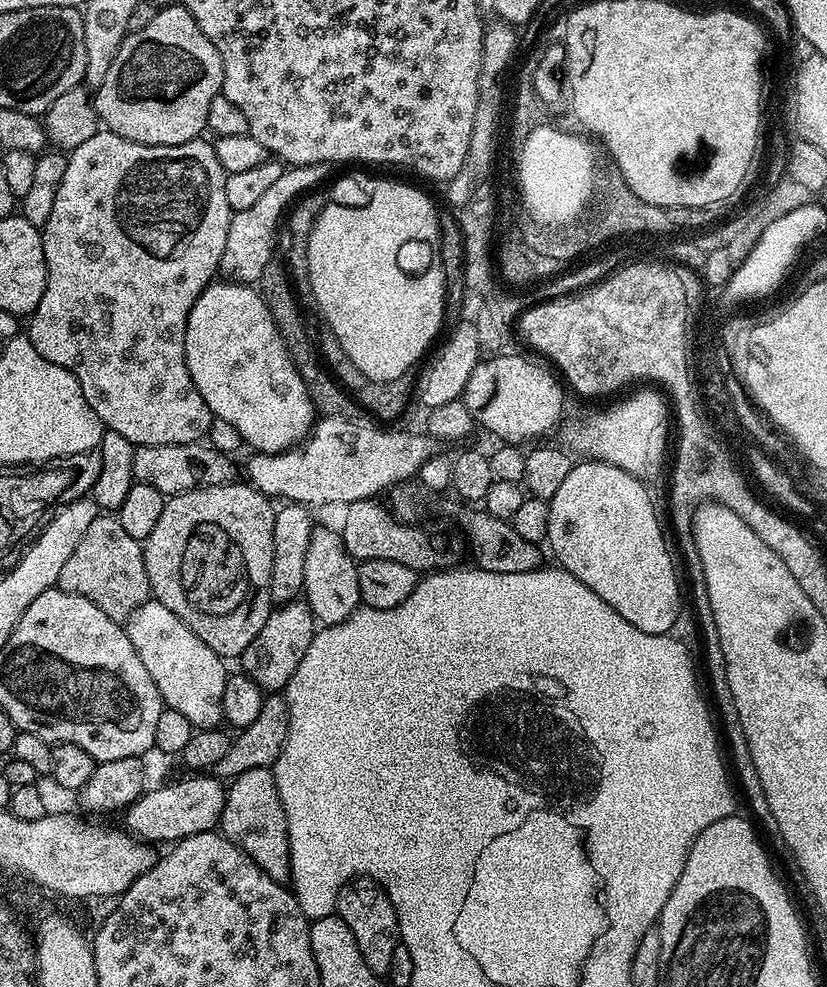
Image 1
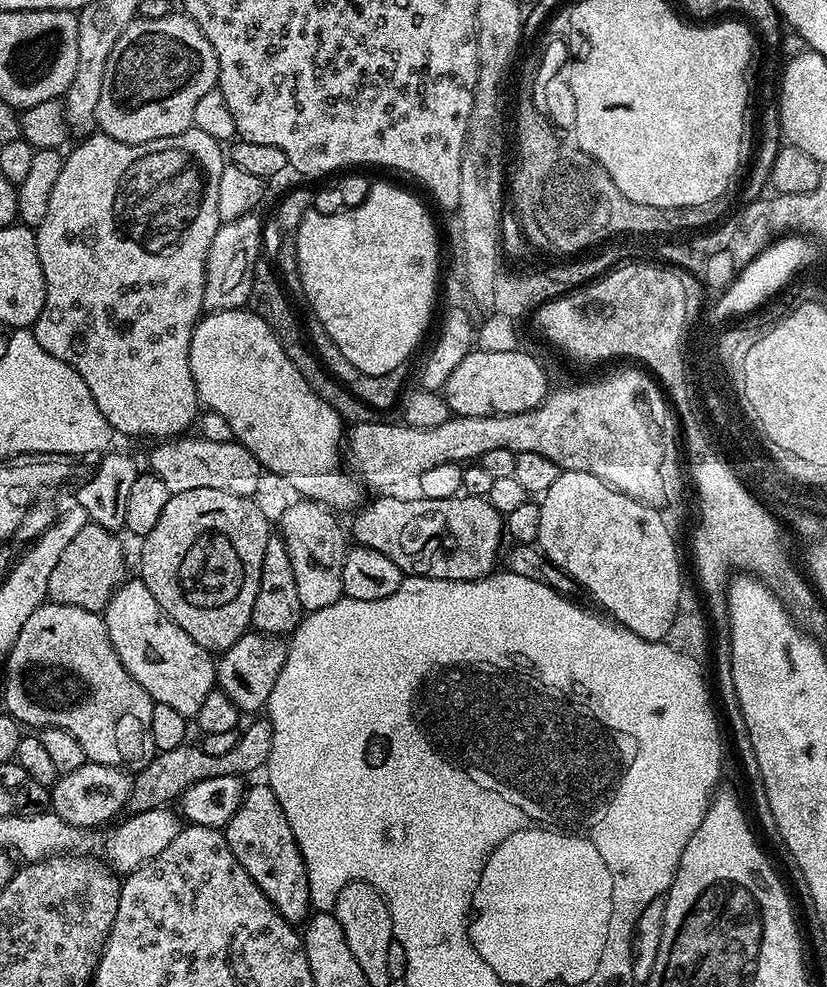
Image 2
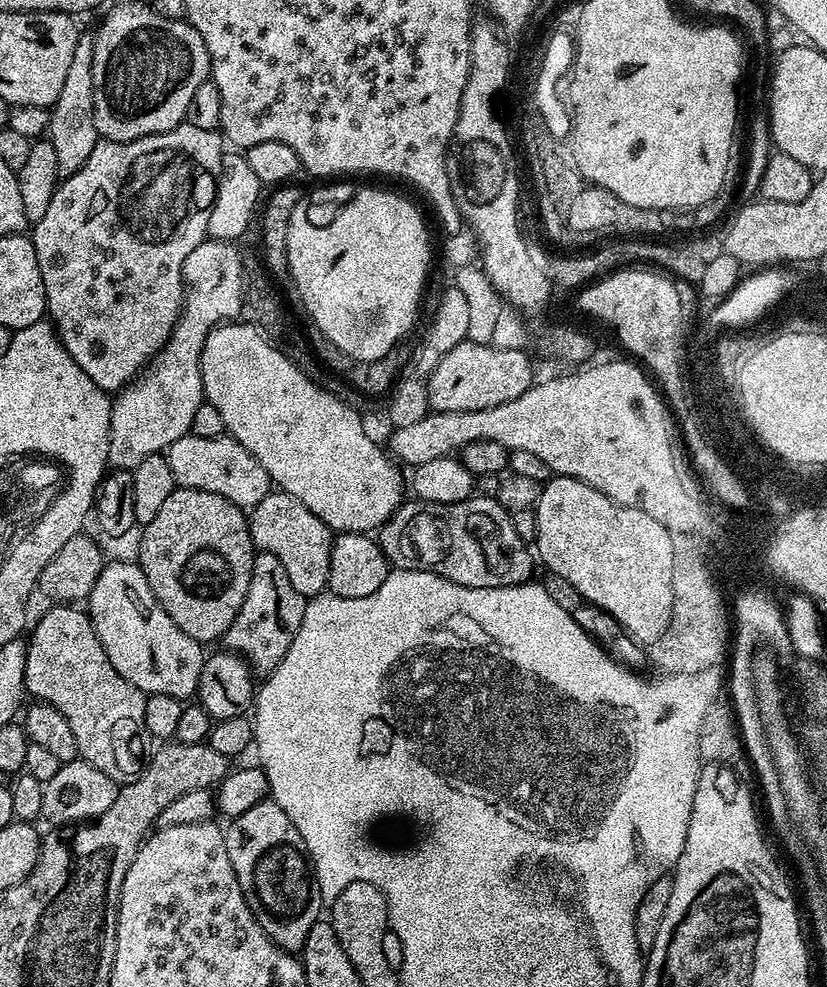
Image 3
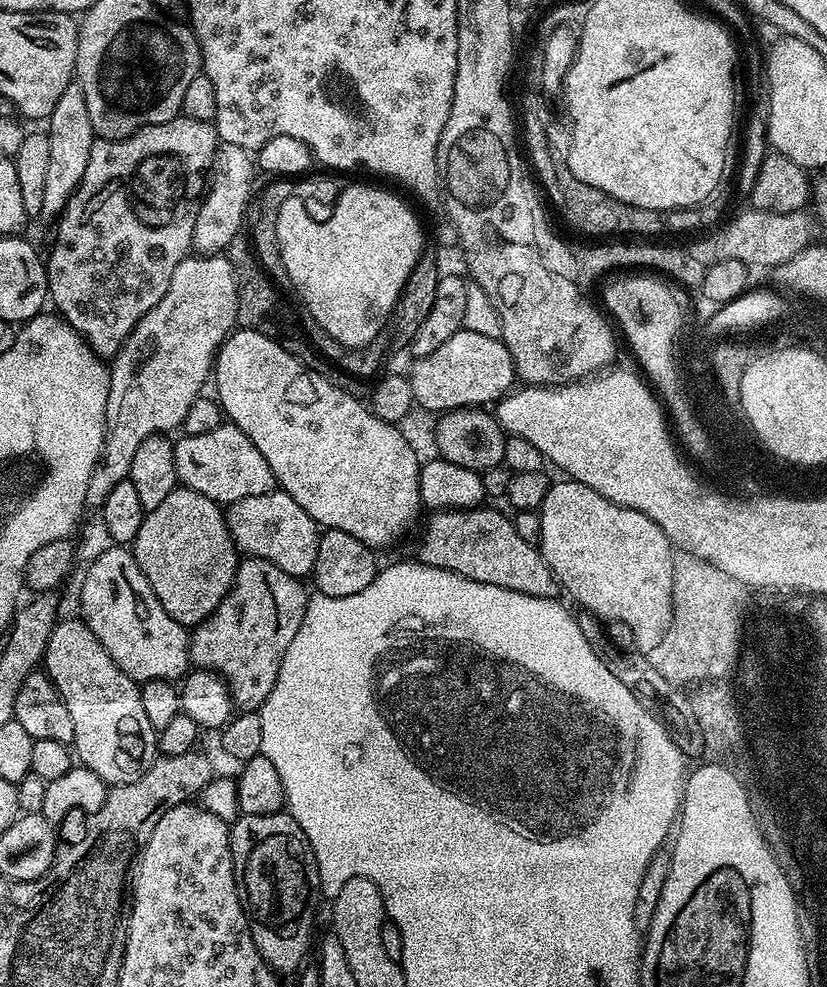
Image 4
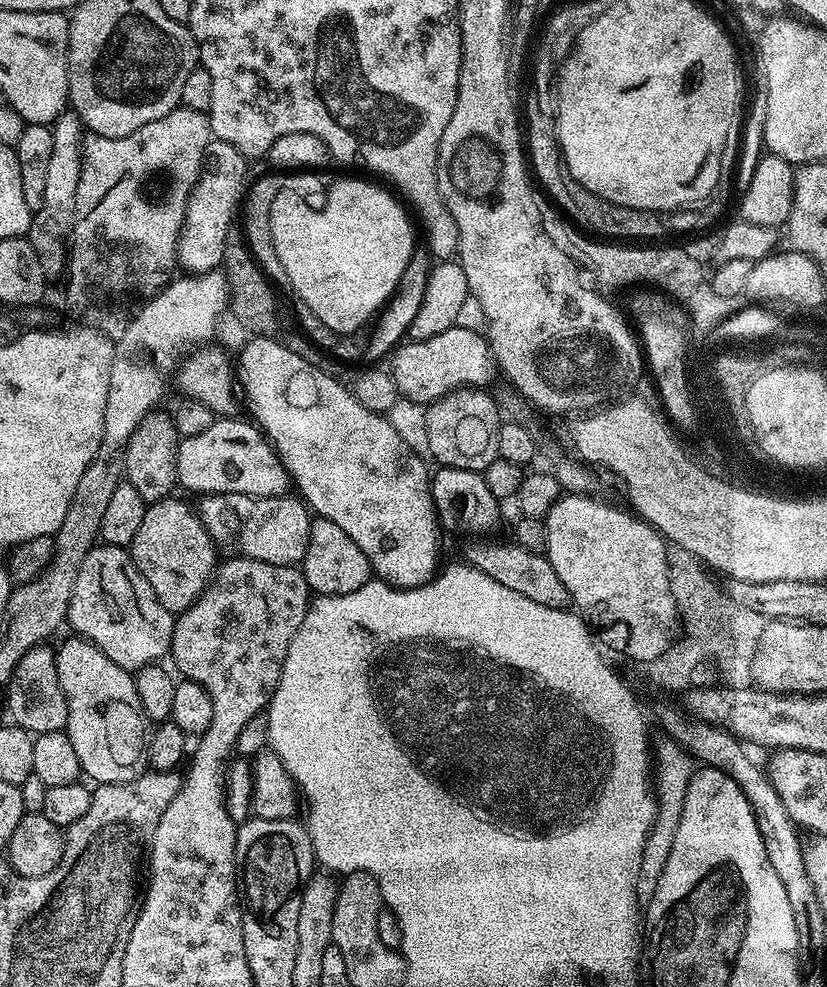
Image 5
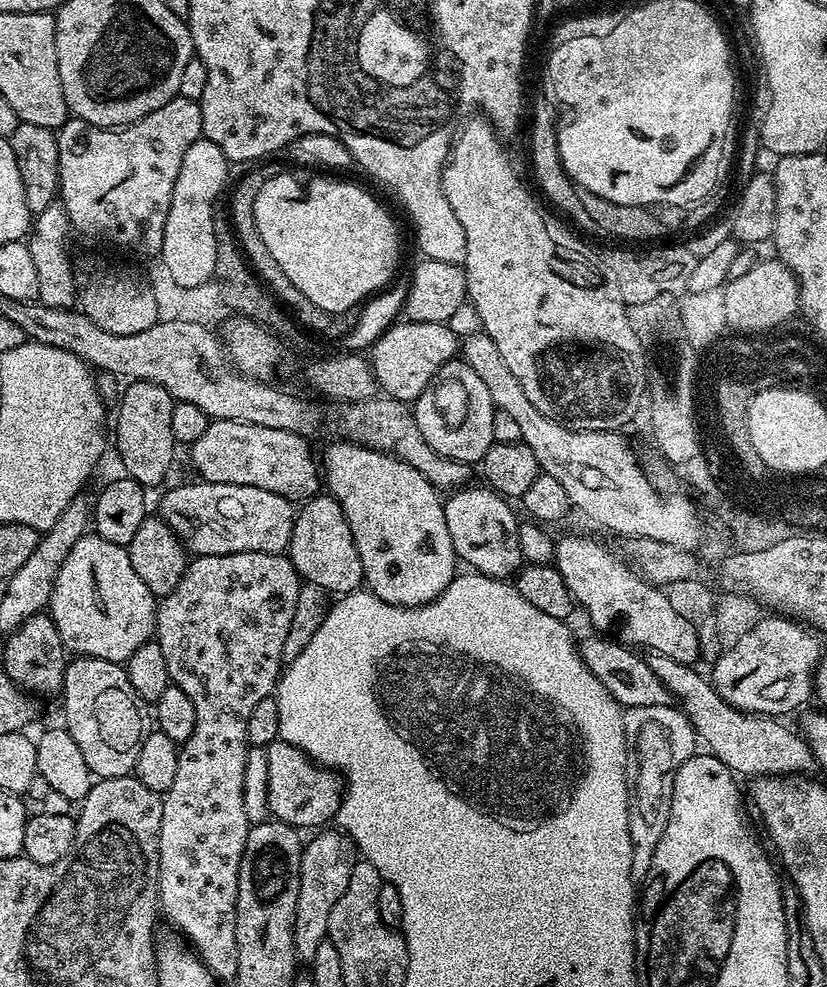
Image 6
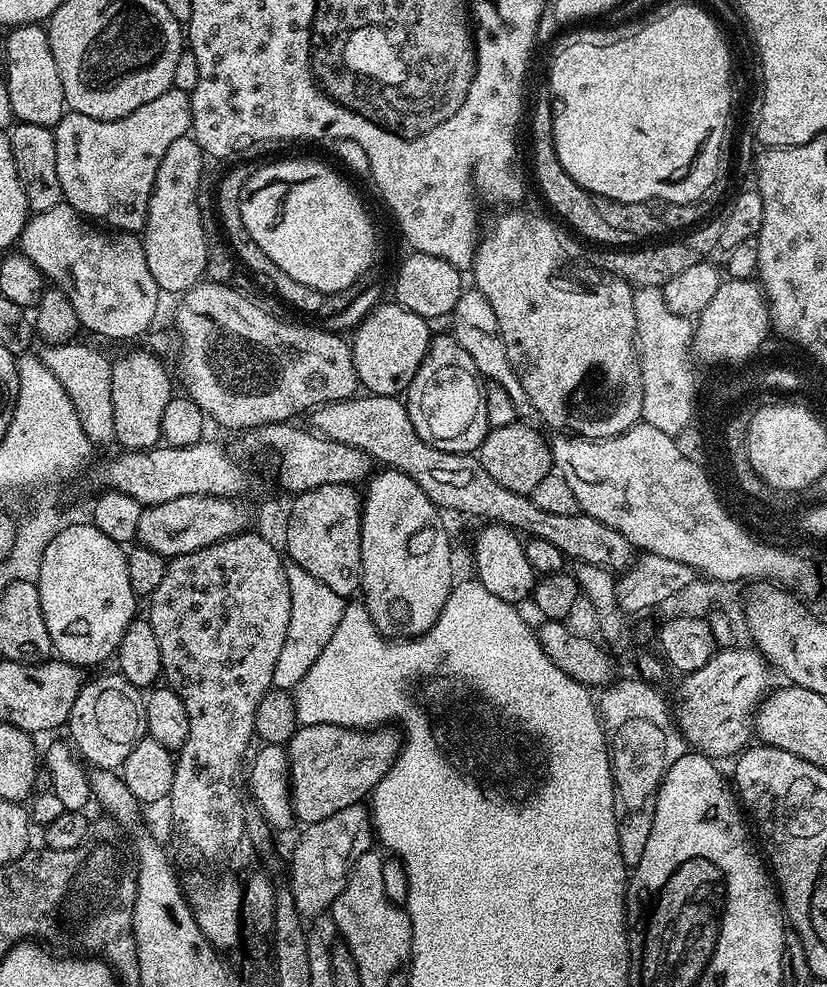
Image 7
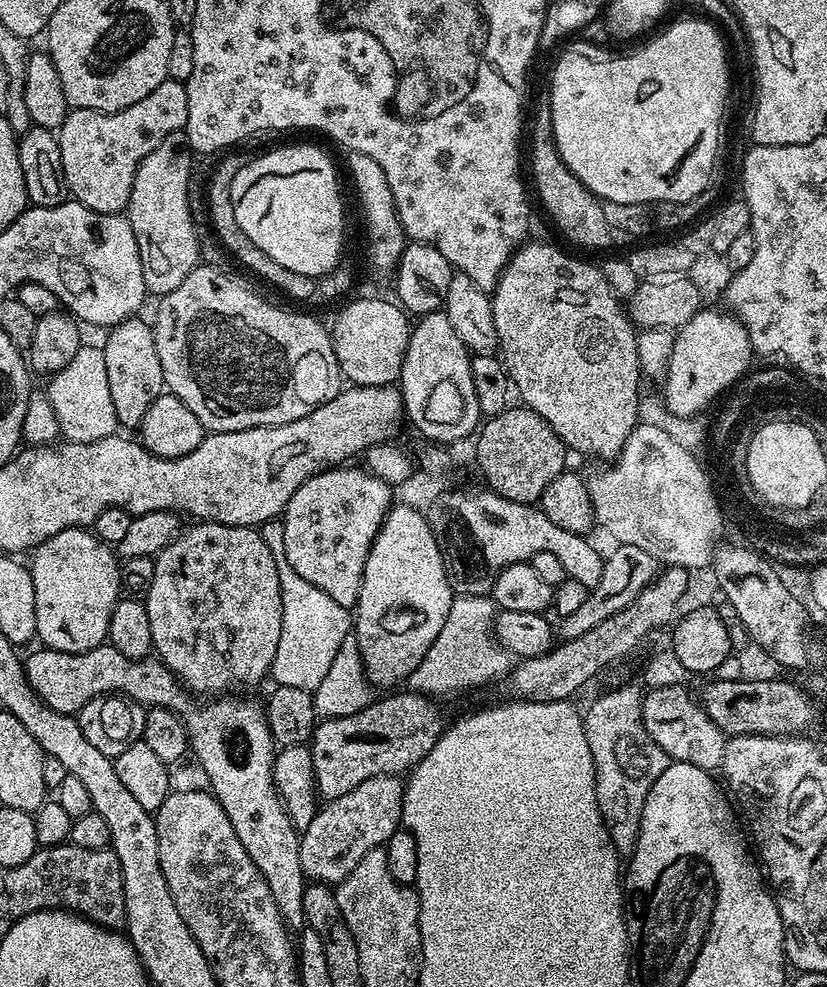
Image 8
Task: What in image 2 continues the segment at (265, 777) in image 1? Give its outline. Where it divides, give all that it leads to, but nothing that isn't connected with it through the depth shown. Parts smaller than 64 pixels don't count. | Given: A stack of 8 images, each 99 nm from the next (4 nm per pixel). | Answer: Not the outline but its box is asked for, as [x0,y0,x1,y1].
[223,782,310,922]

